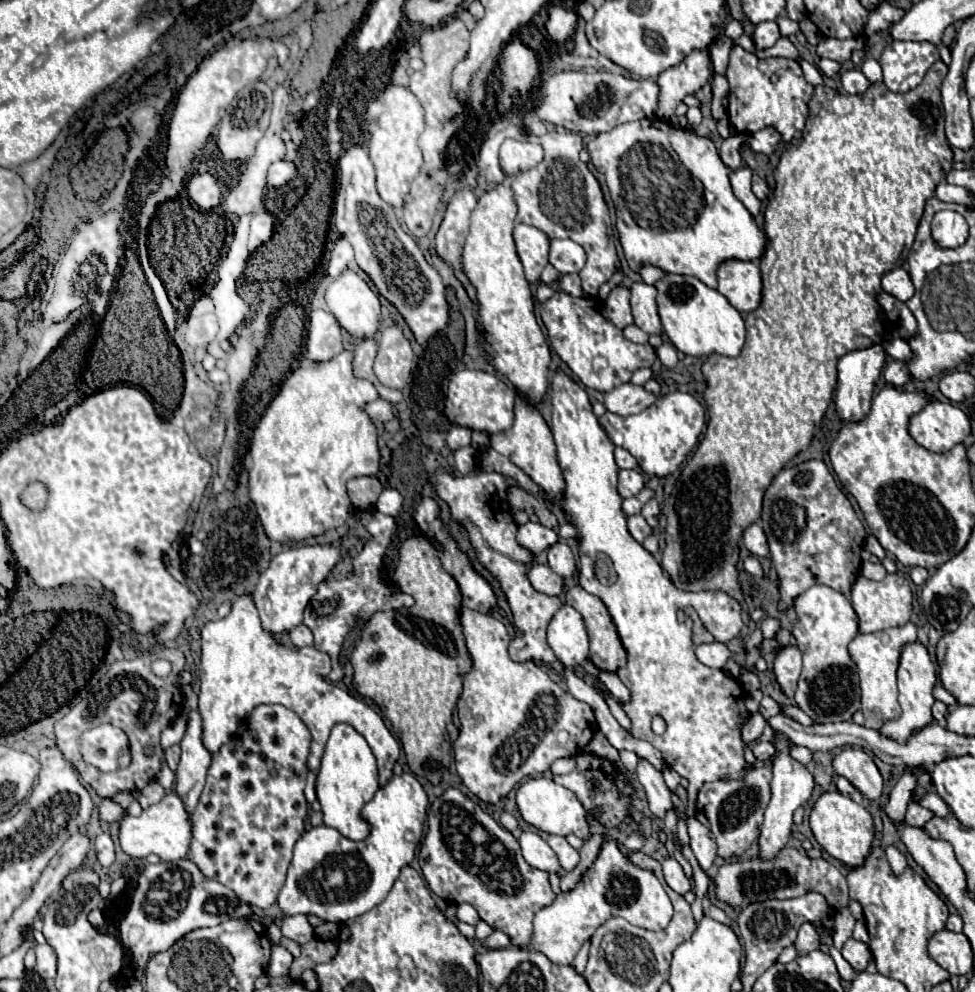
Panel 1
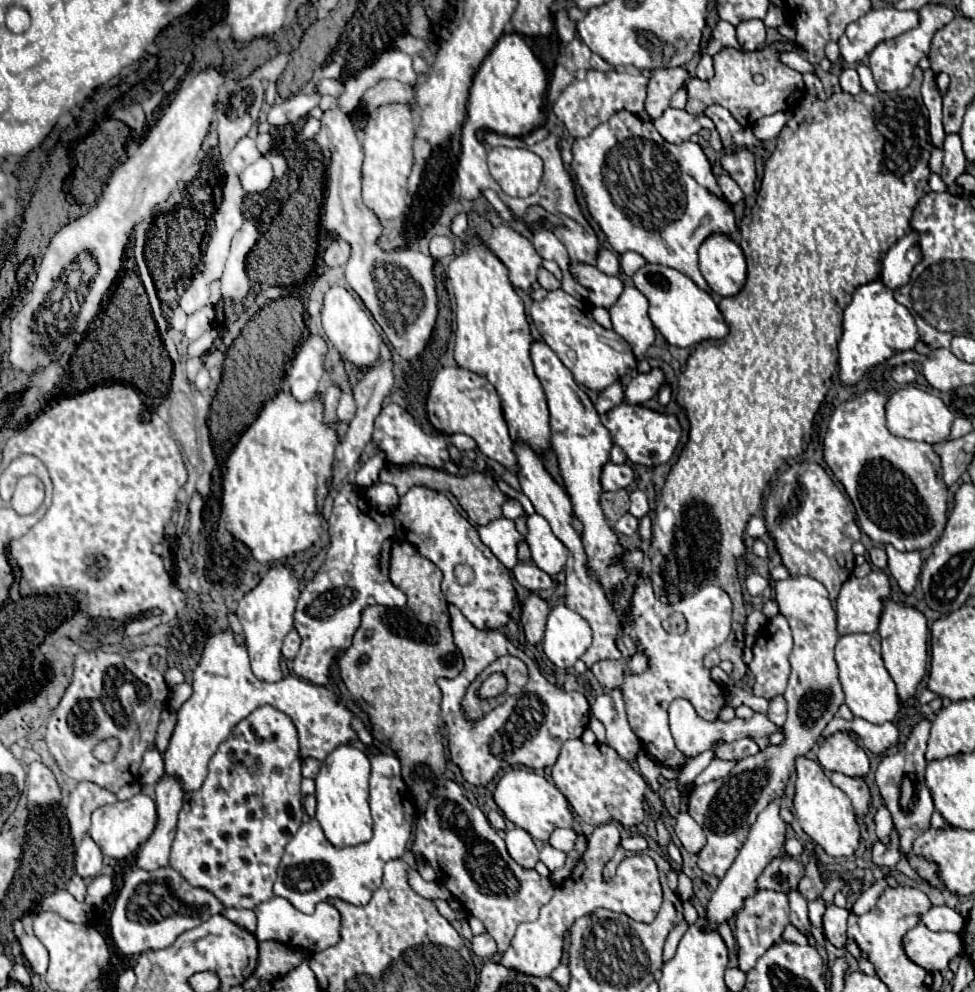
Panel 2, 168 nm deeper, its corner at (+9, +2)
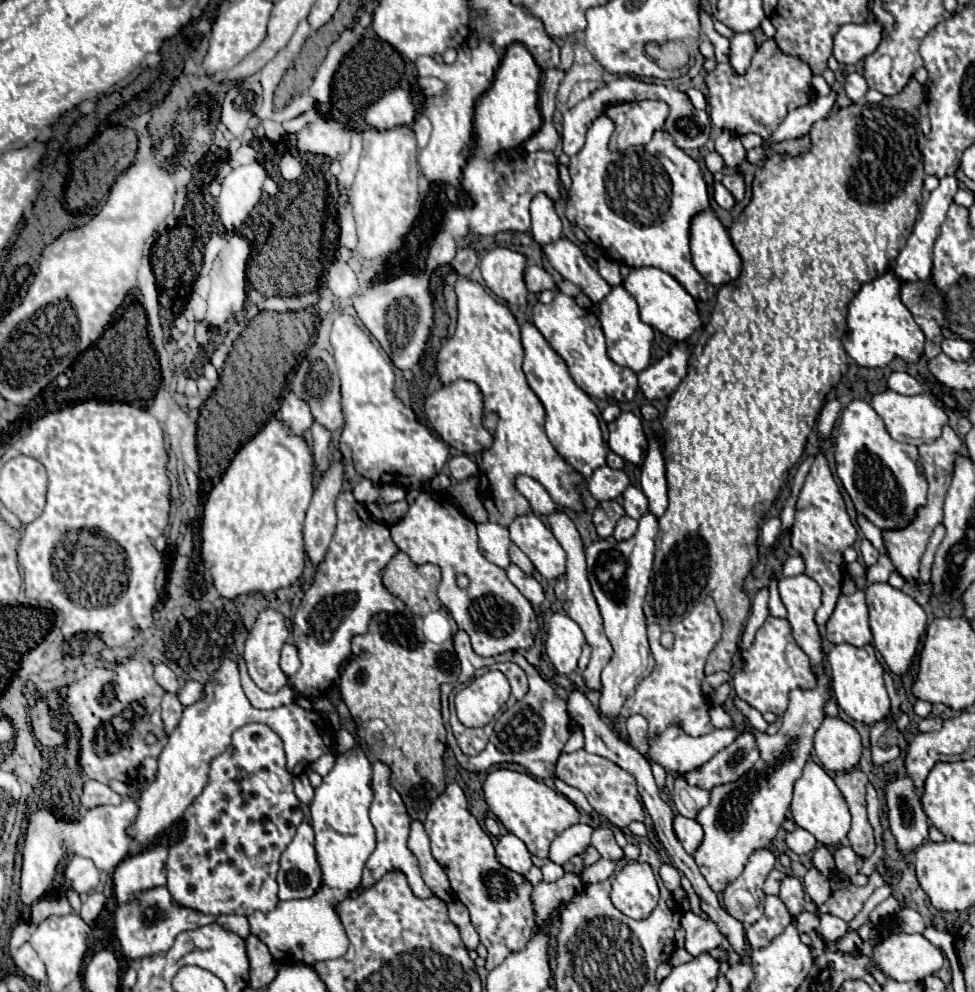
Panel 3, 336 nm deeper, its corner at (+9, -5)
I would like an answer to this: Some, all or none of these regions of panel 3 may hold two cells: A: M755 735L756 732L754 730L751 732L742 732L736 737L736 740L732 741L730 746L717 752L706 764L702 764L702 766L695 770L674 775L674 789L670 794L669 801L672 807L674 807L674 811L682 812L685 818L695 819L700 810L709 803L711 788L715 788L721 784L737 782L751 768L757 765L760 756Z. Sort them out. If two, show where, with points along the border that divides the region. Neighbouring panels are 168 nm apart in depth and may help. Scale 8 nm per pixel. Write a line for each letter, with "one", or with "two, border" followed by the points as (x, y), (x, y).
A: two, border (685, 773), (684, 776), (690, 783), (710, 790)

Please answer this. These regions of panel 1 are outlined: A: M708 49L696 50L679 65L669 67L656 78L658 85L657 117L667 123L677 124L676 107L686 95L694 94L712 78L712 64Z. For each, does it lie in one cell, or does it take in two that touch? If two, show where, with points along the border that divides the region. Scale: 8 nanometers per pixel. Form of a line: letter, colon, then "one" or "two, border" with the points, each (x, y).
A: one

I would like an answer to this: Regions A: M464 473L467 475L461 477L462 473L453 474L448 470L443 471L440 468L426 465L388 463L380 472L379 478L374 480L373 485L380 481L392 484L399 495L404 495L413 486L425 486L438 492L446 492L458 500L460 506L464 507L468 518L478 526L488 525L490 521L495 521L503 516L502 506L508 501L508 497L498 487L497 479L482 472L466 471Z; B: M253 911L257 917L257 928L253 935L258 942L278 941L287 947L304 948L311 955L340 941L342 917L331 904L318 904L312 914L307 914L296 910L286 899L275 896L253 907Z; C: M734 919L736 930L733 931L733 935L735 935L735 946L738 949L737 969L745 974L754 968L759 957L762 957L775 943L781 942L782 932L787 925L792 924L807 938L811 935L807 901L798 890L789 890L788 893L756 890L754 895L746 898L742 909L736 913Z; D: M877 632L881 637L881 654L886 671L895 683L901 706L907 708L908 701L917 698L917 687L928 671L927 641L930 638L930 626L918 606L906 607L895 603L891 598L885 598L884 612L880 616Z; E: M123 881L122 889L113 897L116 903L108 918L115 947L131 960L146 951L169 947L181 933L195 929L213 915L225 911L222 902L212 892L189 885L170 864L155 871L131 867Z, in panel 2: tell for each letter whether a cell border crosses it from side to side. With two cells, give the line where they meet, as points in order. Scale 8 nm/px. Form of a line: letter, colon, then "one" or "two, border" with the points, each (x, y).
A: one
B: one
C: two, border (787, 893), (789, 908), (789, 923)
D: one
E: one

